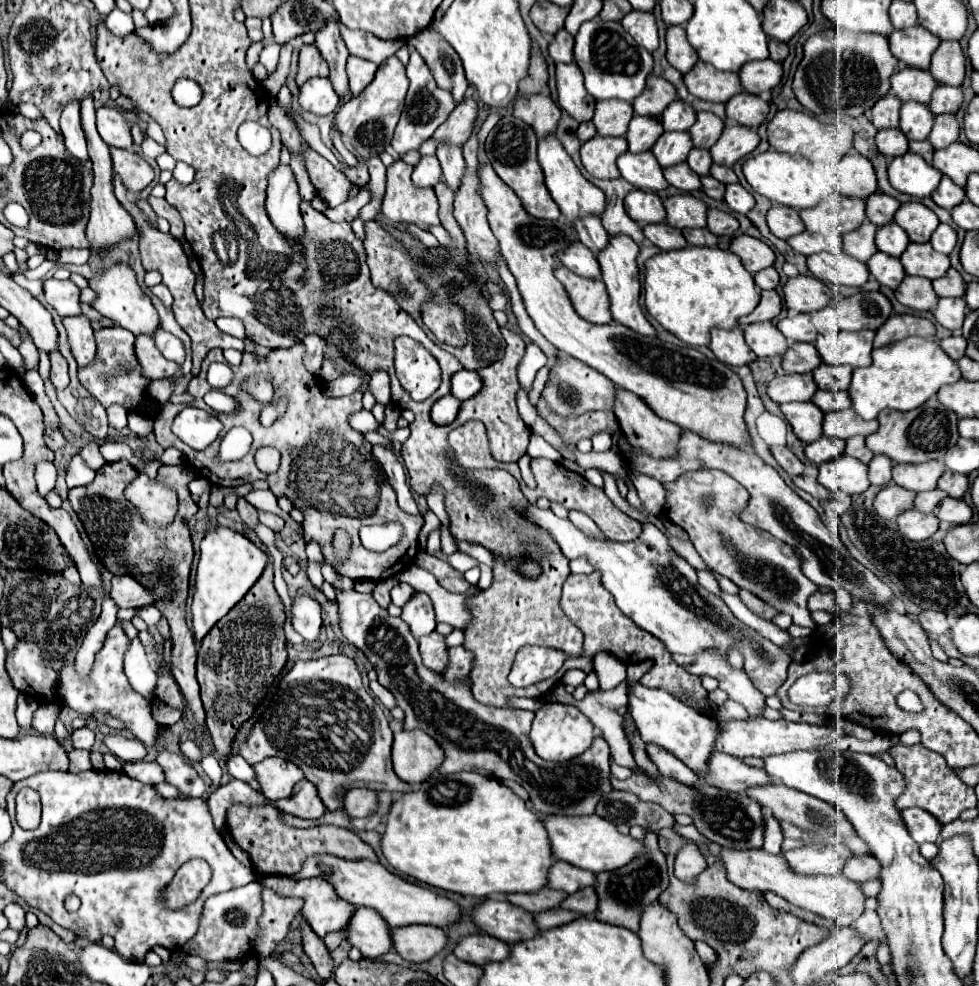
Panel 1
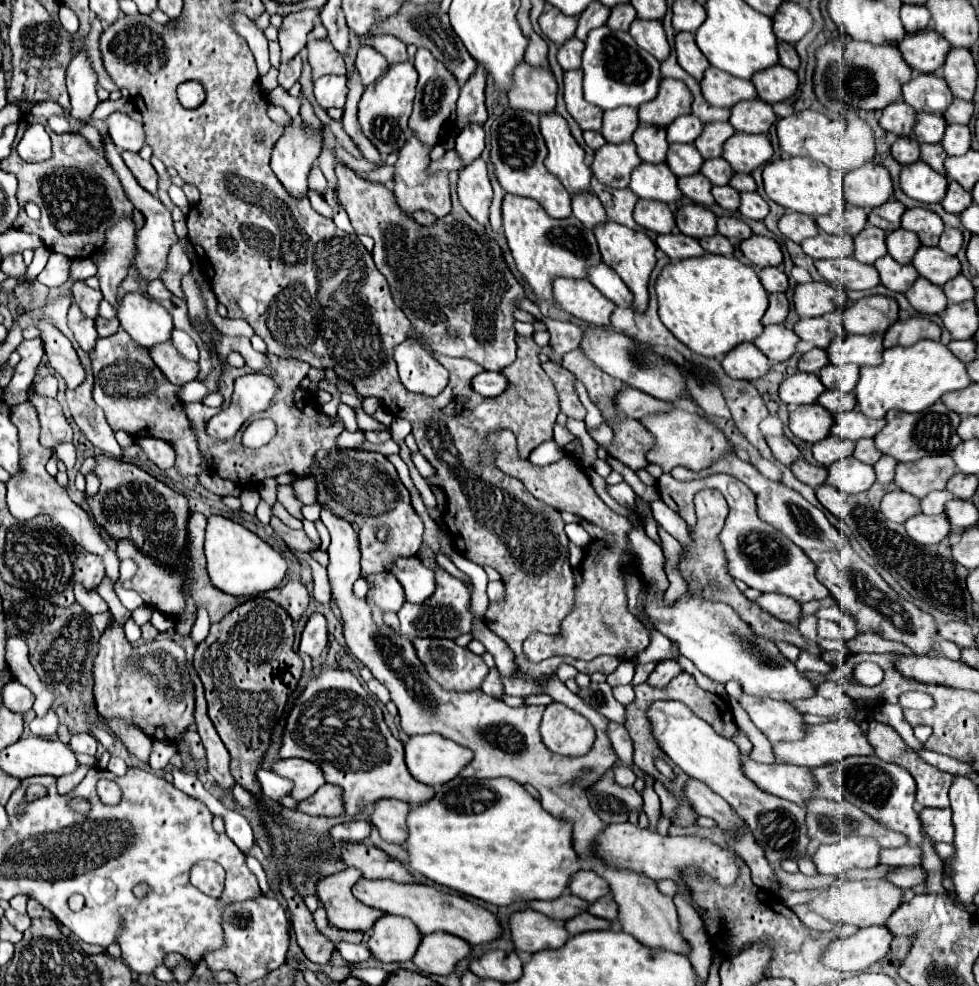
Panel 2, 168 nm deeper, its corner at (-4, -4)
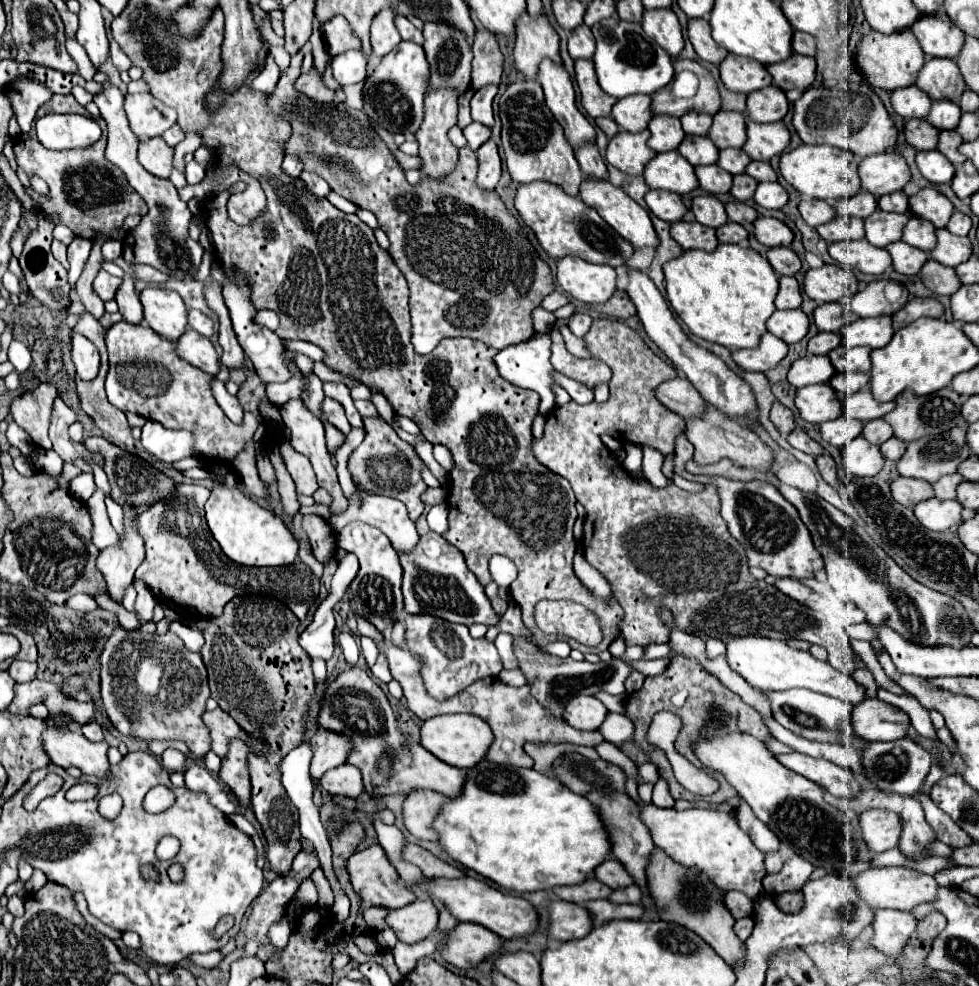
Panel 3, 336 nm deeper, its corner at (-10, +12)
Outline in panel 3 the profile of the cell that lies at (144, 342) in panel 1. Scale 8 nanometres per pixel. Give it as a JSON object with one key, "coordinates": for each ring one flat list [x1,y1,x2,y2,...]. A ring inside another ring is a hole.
{"coordinates":[[186,328,186,332,180,336,180,340,176,342,176,352,180,358,206,374,216,376,220,372,220,358,214,344,210,342,210,338,194,332,192,328]]}

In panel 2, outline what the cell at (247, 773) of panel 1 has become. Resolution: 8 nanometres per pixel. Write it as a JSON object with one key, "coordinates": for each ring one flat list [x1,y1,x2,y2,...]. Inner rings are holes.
{"coordinates":[[258,768,256,772,256,778,260,782,260,788,266,796,270,796,274,802,278,802,280,796,286,796,292,788,292,782,282,778,282,776,276,776,274,772,270,770,264,770,264,768]]}

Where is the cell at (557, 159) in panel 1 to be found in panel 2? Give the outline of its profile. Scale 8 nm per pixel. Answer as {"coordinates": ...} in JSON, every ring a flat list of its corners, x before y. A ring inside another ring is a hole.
{"coordinates":[[556,112,540,116,540,130,548,148,544,160,548,172,558,176,570,198,590,192,592,172,590,166,584,164,584,150,572,138,566,120]]}

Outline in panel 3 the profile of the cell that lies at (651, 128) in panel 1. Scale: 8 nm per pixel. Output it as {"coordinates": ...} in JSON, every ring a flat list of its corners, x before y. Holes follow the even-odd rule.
{"coordinates":[[654,116,650,120,648,130,652,132,648,146,654,152,668,152,668,150,676,150,680,146,680,142,684,140,684,132,680,126,678,118,672,116]]}

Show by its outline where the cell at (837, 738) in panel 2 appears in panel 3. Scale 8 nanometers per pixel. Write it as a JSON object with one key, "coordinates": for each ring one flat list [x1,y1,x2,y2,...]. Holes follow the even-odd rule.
{"coordinates":[[866,698,856,704,852,722,854,732,870,742,898,740,906,736,906,728,910,728,910,718,904,710,878,698]]}

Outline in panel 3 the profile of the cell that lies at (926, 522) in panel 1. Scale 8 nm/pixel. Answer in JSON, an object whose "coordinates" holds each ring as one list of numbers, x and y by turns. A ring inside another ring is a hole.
{"coordinates":[[938,498,920,502,914,508,918,522,934,532,944,532,952,526,958,526,962,522,960,512,962,512,962,504,958,504,956,500,938,500]]}

